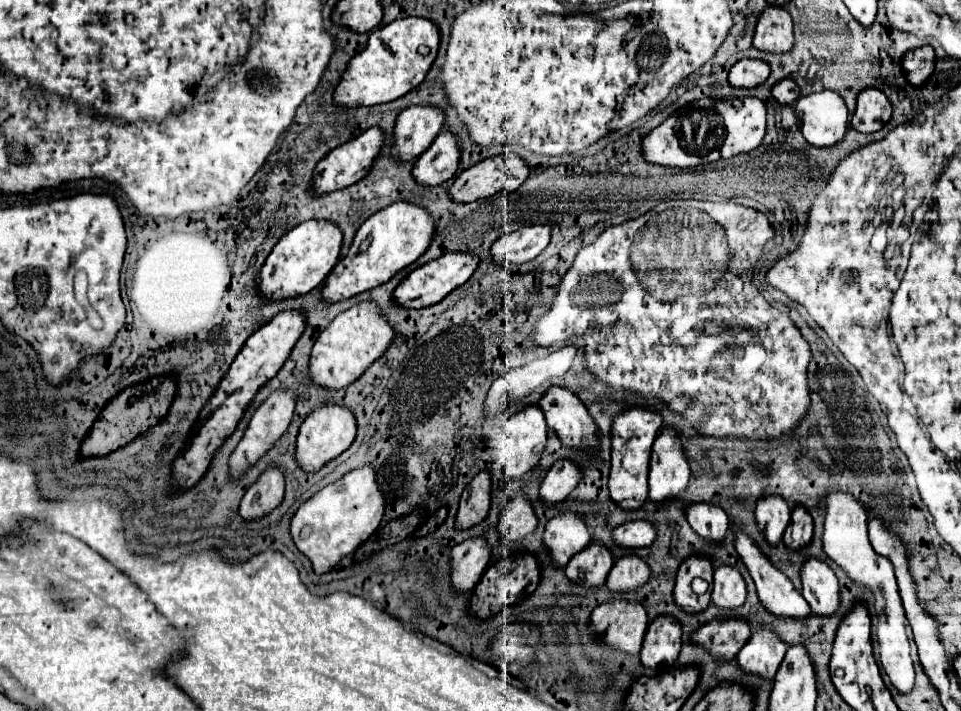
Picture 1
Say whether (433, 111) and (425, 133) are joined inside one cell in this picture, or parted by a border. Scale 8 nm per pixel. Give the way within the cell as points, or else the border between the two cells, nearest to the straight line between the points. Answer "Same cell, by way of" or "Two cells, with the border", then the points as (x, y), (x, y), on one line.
Same cell, by way of (428, 132)

